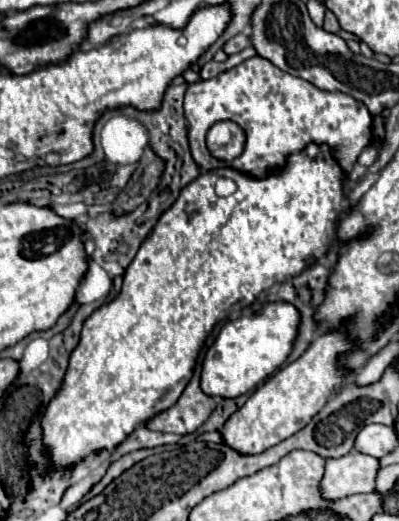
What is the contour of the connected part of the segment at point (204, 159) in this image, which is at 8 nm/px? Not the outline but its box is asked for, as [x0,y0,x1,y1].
[185,56,373,178]

